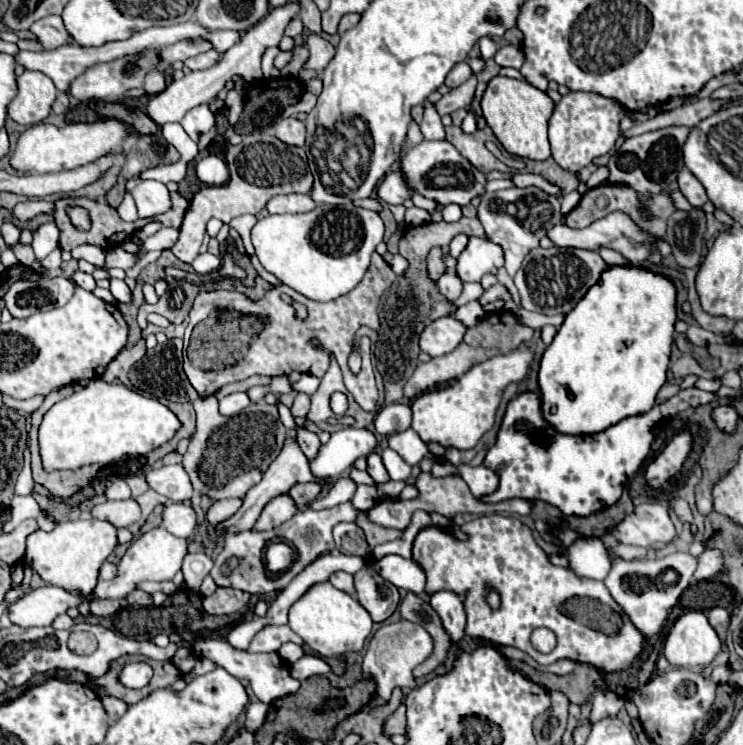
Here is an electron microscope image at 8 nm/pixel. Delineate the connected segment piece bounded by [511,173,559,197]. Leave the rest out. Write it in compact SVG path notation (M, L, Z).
M513 173L511 181L513 181L513 185L517 185L517 187L535 185L535 187L539 187L539 189L545 189L545 193L553 193L555 197L559 197L559 187L551 185L549 181L545 181L545 179L539 177L539 175L533 175L533 173Z

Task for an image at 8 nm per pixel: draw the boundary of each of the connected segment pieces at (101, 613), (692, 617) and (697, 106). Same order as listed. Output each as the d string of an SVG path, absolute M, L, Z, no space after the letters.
M111 599L91 601L91 613L95 617L111 617L117 611L119 611L119 601L111 601Z
M687 611L671 627L663 655L673 667L709 665L721 651L721 641L701 611Z
M699 99L697 103L687 103L683 107L671 109L671 111L661 111L659 115L655 115L653 119L639 123L631 129L627 129L623 133L623 137L633 137L633 135L641 135L647 131L655 131L655 129L663 129L669 125L689 125L695 127L699 125L703 119L711 117L713 111L717 111L723 103L727 101L713 101L713 99Z

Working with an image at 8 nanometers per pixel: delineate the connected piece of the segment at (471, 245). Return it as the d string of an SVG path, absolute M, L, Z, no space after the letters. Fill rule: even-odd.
M469 237L467 247L457 257L457 275L463 281L481 281L485 273L497 273L503 267L503 249L489 237Z

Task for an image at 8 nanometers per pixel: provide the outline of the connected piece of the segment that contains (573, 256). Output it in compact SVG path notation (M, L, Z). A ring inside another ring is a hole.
M551 245L549 249L535 247L519 267L515 275L515 287L521 297L521 307L545 315L567 313L577 301L587 293L589 285L595 285L601 277L601 269L607 269L607 263L597 251L587 249L563 249Z

